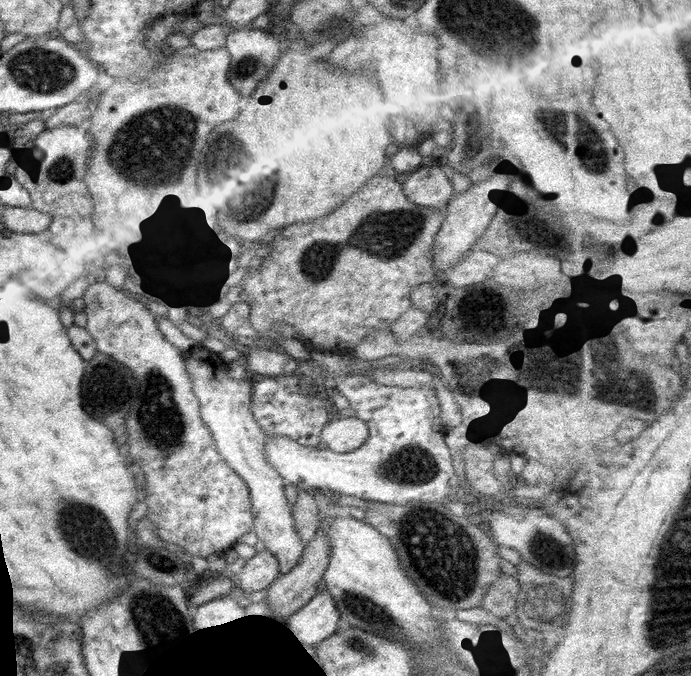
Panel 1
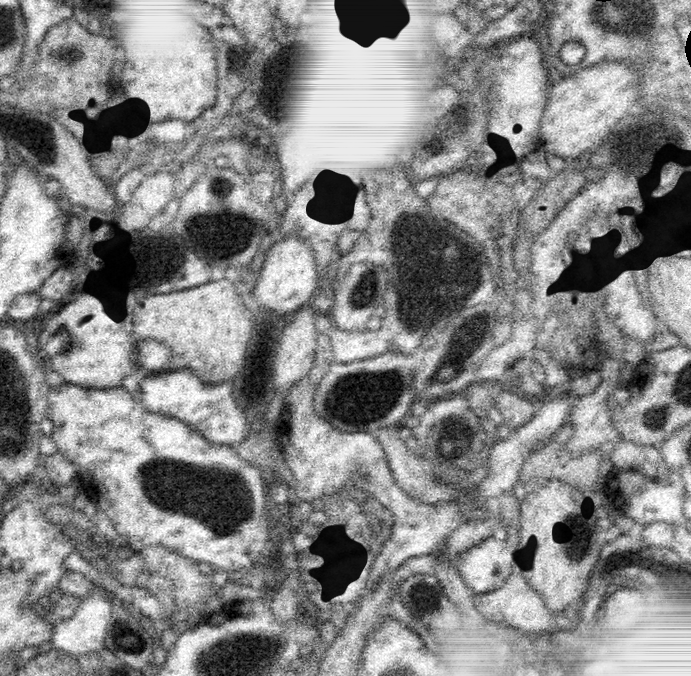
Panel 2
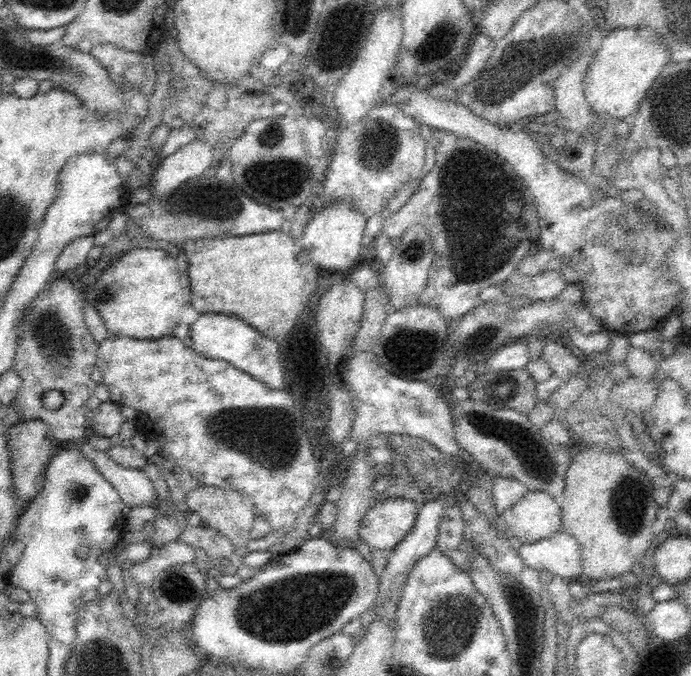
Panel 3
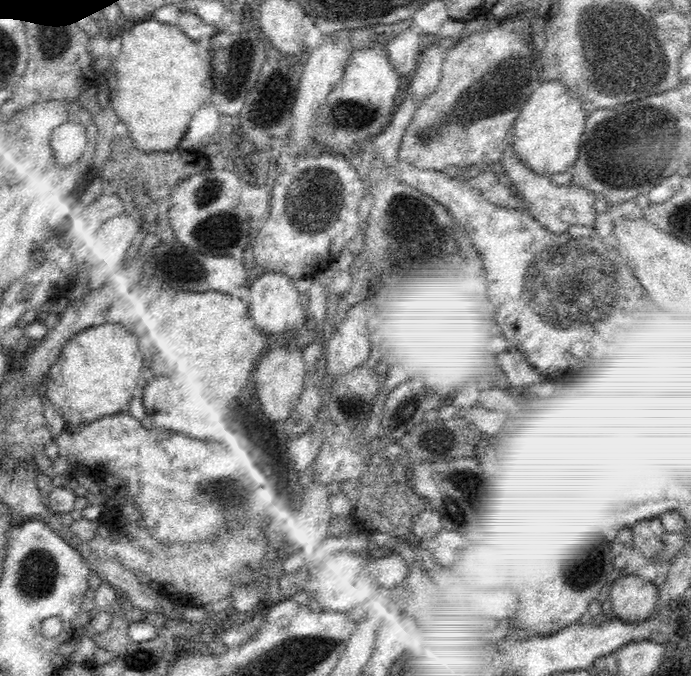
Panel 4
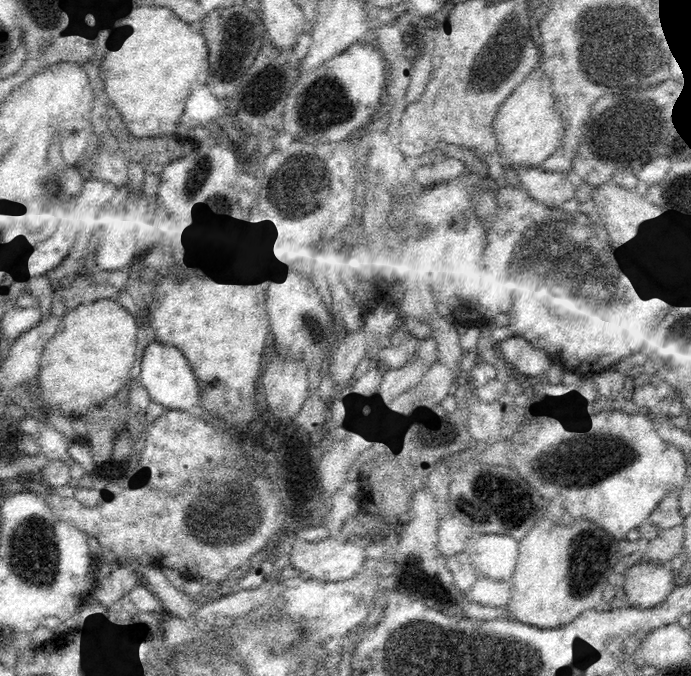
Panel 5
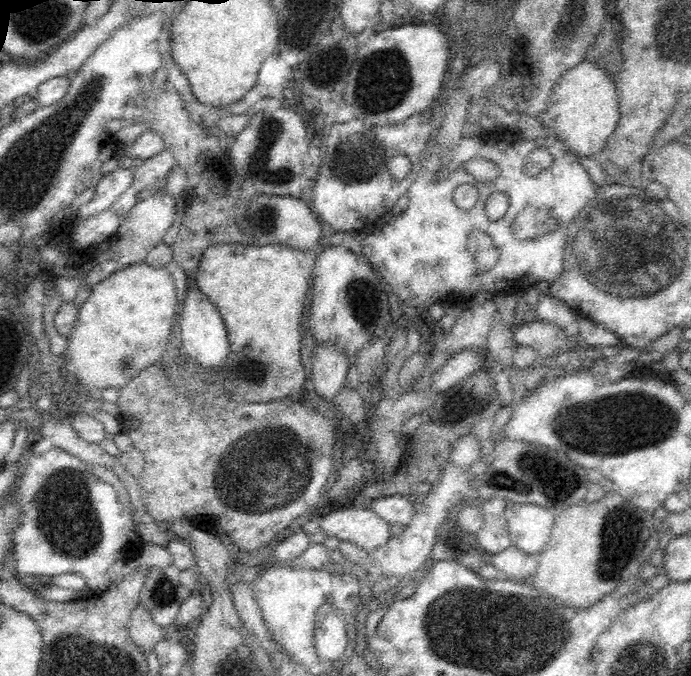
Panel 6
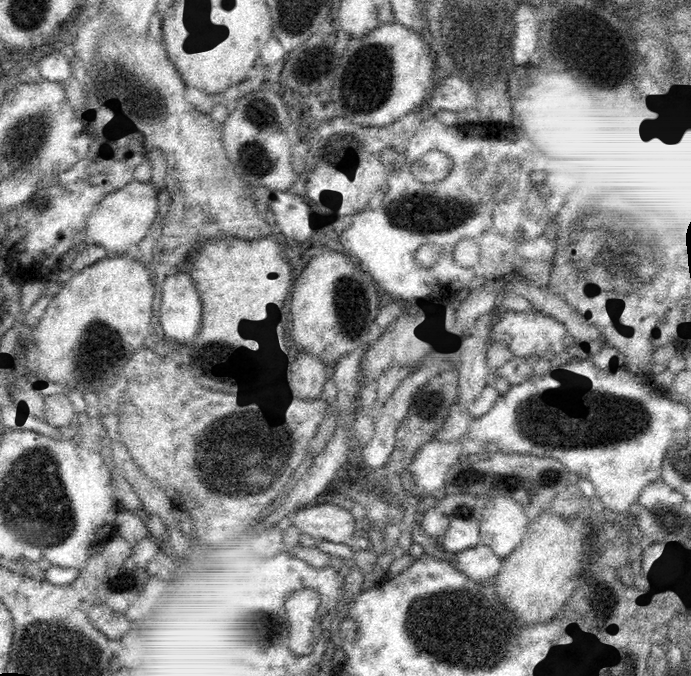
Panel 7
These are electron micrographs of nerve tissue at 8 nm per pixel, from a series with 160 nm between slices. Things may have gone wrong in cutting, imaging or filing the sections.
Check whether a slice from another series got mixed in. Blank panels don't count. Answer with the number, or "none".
1

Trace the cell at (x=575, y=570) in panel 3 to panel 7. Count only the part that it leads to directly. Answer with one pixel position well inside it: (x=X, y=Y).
(x=478, y=564)

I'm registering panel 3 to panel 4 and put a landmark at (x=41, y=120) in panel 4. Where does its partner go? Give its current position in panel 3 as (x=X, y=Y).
(x=105, y=59)

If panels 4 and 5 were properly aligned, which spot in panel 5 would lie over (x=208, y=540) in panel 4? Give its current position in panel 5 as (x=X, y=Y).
(x=208, y=511)

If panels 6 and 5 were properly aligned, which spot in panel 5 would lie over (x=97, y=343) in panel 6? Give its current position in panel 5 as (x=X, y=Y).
(x=55, y=387)

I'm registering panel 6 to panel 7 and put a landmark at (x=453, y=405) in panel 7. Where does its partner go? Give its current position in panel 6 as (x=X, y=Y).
(x=474, y=410)

